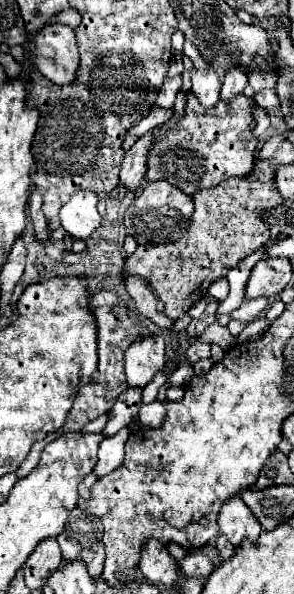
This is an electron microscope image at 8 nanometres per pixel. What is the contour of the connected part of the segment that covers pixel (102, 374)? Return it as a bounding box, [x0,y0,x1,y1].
[16,291,142,477]

